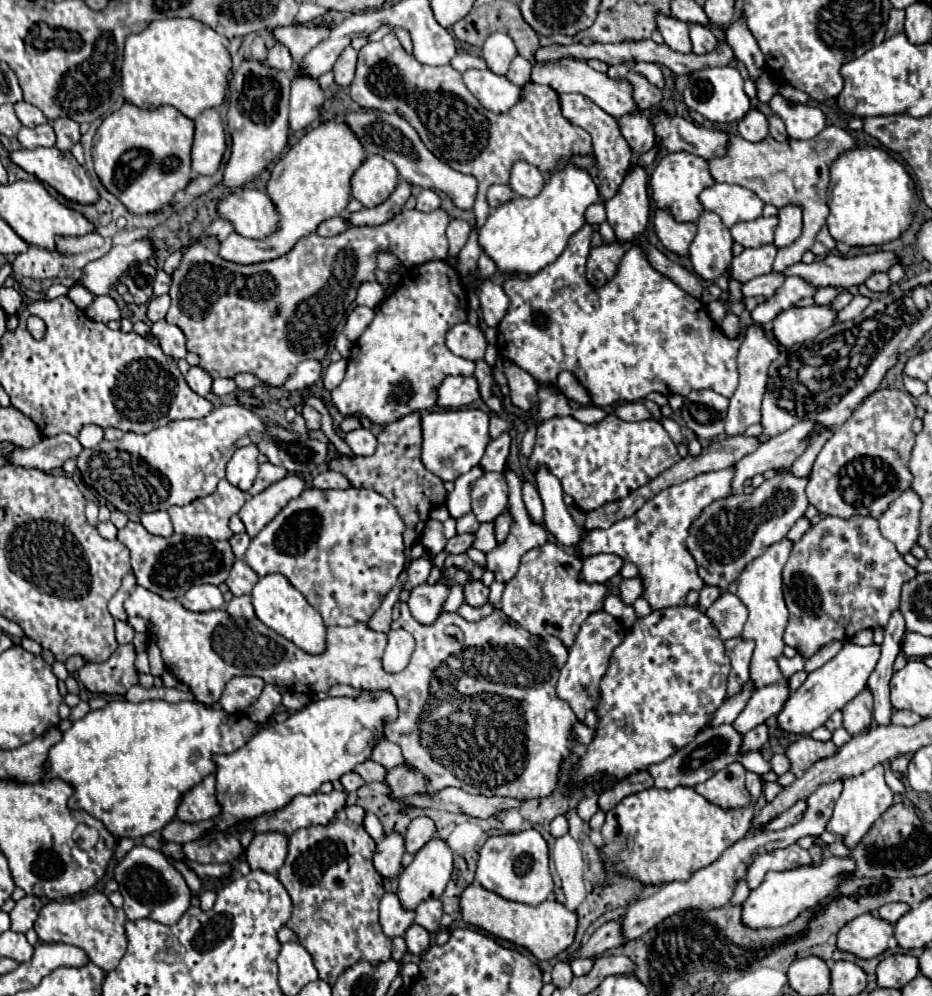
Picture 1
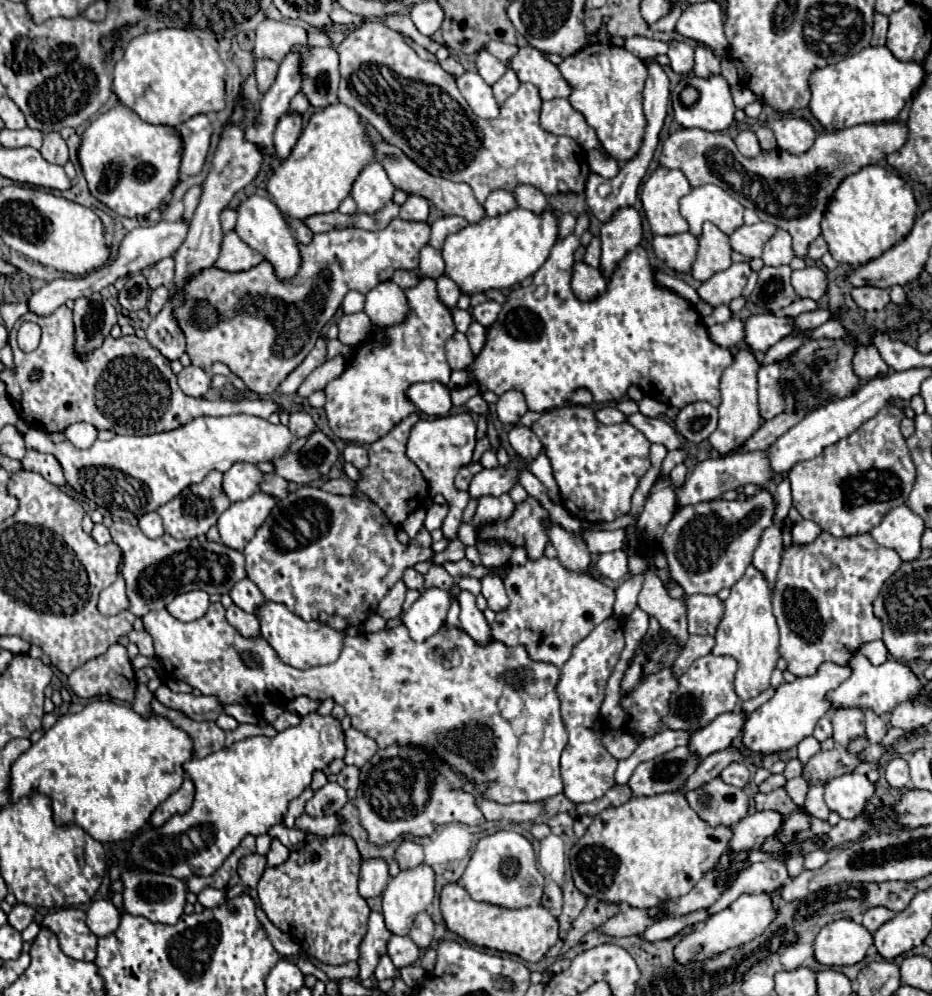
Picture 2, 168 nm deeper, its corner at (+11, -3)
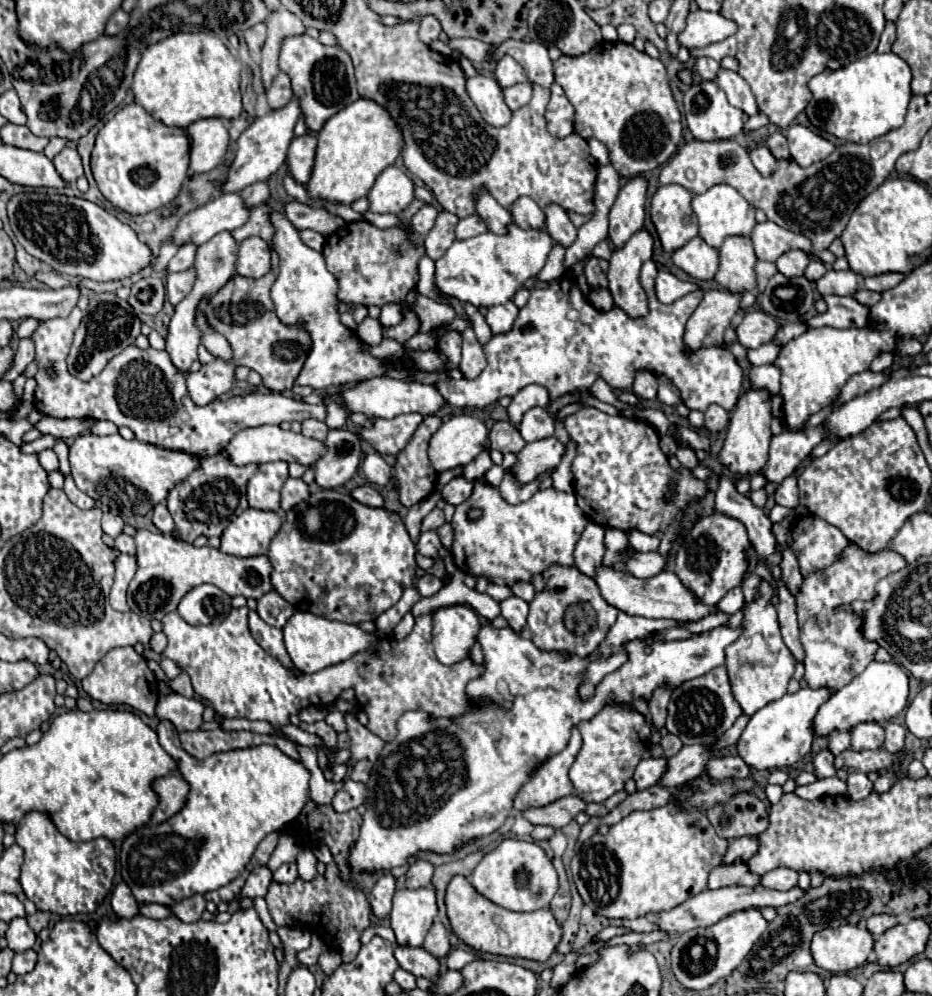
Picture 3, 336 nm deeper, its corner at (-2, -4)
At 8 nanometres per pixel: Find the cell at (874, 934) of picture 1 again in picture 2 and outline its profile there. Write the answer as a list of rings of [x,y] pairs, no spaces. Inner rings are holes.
[[[840,919],[832,921],[826,927],[822,927],[814,939],[814,959],[828,967],[842,967],[842,965],[854,965],[864,959],[866,949],[872,945],[872,935],[864,925],[854,923],[852,919]]]

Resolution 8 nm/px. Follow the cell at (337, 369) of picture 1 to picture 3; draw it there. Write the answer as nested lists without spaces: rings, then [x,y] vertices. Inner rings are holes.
[[[329,402],[329,404],[325,404],[325,408],[327,408],[325,424],[327,424],[329,428],[341,428],[341,426],[345,424],[345,420],[347,420],[345,410],[343,410],[337,402]]]

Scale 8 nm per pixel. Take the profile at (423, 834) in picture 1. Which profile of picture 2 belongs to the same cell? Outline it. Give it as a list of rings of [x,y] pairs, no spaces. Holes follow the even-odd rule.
[[[402,841],[402,845],[396,851],[396,861],[400,865],[400,869],[414,869],[424,861],[424,853],[422,853],[422,845],[414,843],[414,841]]]

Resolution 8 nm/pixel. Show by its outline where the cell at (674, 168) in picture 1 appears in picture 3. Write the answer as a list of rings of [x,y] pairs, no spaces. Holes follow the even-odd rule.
[[[677,184],[659,186],[651,198],[651,220],[661,238],[663,250],[673,252],[699,234],[691,208],[693,192]]]

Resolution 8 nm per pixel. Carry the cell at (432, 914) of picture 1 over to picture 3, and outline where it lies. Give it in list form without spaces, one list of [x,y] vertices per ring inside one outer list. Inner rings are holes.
[[[439,920],[431,926],[431,930],[429,930],[427,938],[425,938],[423,948],[427,952],[431,952],[433,956],[437,956],[437,958],[443,958],[443,956],[449,954],[451,944],[449,944],[449,938],[447,938],[447,930],[445,930],[445,926]]]

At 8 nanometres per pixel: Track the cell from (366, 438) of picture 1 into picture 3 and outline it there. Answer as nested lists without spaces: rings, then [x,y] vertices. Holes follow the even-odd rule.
[[[377,452],[365,454],[365,458],[363,458],[363,472],[365,472],[367,480],[371,480],[373,484],[385,486],[385,484],[391,482],[391,466]]]

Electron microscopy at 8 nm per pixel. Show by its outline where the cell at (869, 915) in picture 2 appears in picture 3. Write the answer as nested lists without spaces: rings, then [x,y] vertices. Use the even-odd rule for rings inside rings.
[[[875,914],[867,920],[867,930],[877,938],[895,924],[897,924],[897,916],[893,916],[893,914]]]

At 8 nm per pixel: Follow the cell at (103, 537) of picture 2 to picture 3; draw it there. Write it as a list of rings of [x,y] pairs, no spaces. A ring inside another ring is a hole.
[[[119,534],[119,536],[115,538],[115,548],[117,548],[119,552],[123,552],[123,554],[135,554],[135,542],[133,542],[133,538],[127,536],[127,534]]]

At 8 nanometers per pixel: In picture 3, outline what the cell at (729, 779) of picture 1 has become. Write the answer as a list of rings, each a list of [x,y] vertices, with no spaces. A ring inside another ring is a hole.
[[[733,794],[733,798],[721,806],[707,810],[707,818],[719,836],[731,840],[741,836],[757,836],[767,826],[767,806],[749,794]]]

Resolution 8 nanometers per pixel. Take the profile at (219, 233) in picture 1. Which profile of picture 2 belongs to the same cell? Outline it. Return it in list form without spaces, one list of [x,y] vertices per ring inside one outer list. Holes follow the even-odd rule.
[[[224,209],[222,211],[222,215],[220,215],[220,221],[222,221],[222,229],[224,231],[232,231],[234,229],[234,223],[236,223],[236,217],[238,217],[238,213],[236,213],[236,209]]]

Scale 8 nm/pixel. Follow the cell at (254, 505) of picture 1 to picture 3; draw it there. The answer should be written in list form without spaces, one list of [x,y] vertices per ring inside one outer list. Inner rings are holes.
[[[247,508],[223,532],[219,550],[225,554],[233,554],[233,556],[265,554],[279,526],[281,526],[281,518],[277,512]]]

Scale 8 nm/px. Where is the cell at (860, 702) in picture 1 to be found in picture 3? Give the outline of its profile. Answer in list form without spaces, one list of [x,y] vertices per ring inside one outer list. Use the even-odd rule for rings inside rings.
[[[861,722],[851,730],[851,750],[875,750],[881,748],[885,732],[877,722]]]

